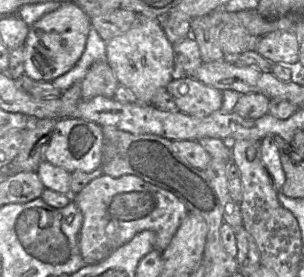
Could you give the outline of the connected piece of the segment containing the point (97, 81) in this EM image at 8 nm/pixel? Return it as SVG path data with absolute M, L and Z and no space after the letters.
M107 61L95 62L88 70L82 84L82 100L96 96L114 98L119 83Z

